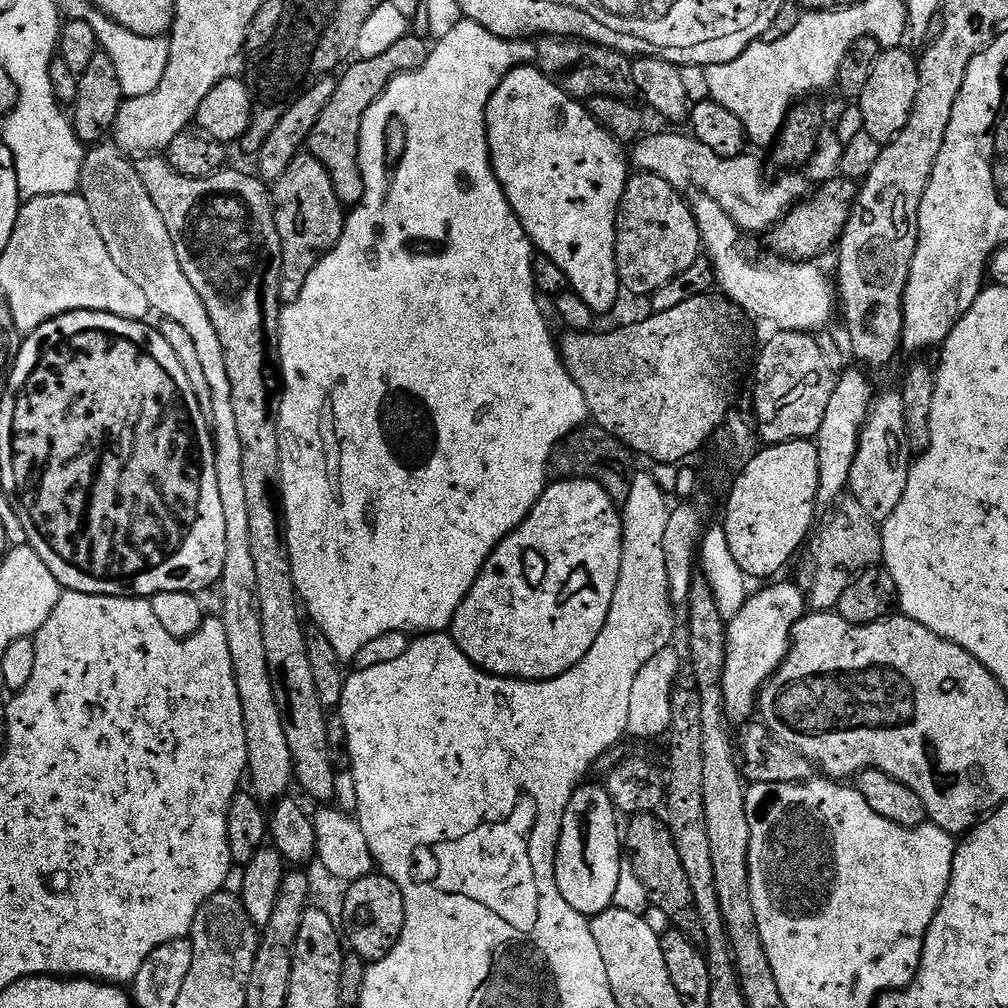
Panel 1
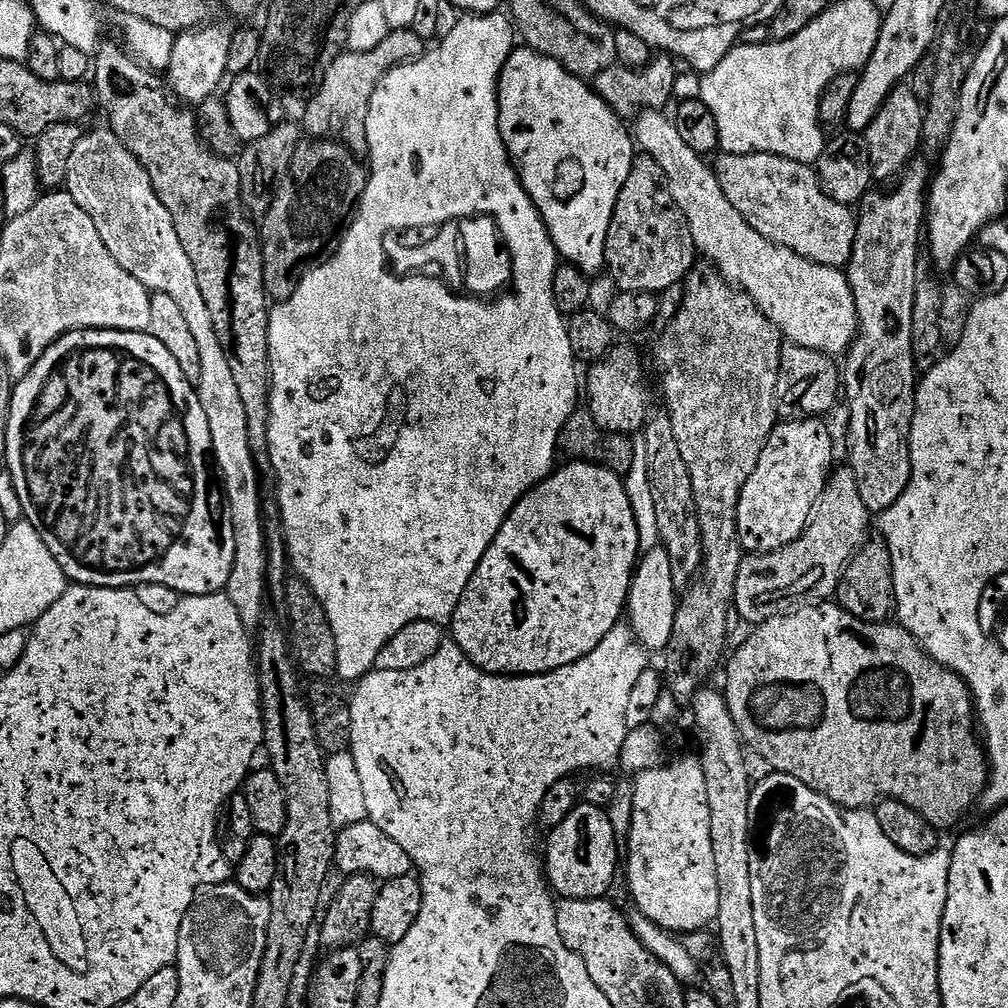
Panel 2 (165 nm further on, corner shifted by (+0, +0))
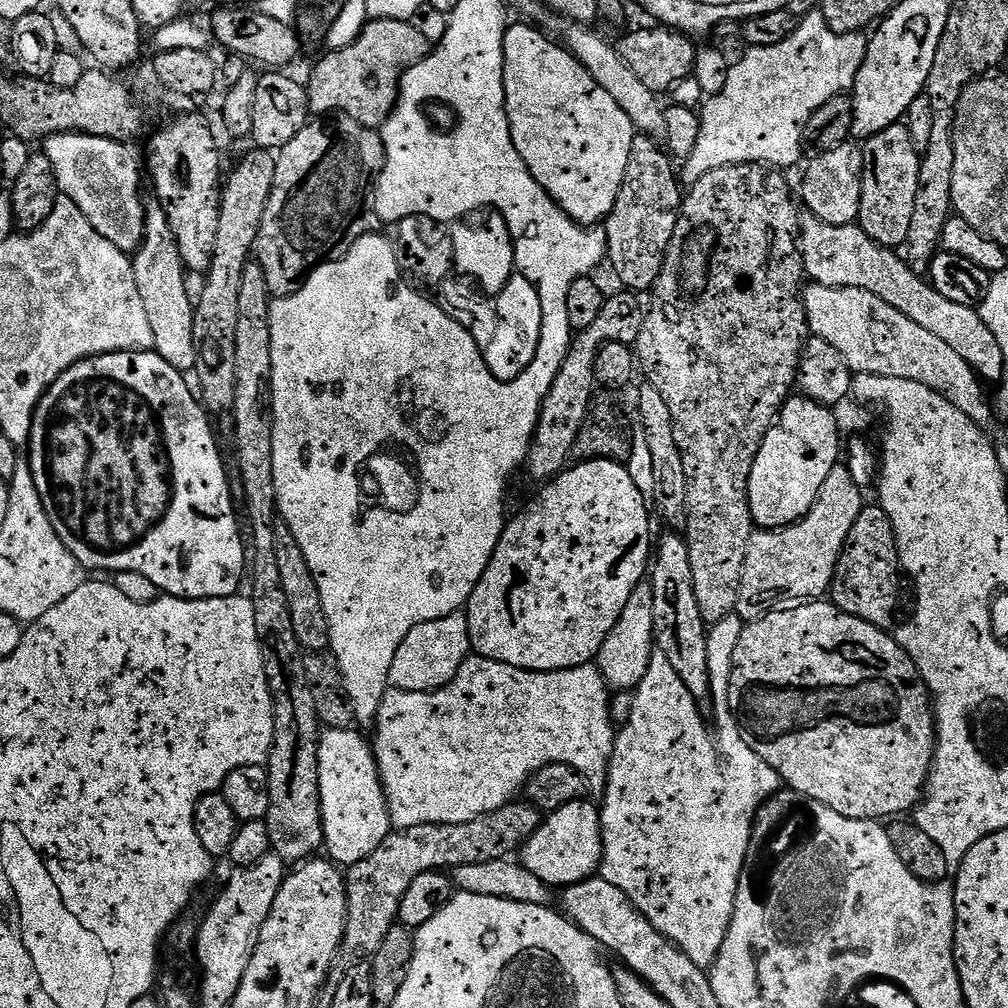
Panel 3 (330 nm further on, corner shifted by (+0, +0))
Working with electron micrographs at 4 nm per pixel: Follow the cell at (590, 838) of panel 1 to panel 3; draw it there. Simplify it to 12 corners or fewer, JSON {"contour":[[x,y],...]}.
{"contour":[[588,798],[547,813],[522,849],[557,890],[597,875],[600,810]]}

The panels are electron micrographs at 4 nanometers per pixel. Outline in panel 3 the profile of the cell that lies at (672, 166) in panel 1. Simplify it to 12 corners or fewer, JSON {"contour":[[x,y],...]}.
{"contour":[[801,215],[811,283],[872,292],[981,381],[1006,357],[979,311],[942,298],[856,224]]}

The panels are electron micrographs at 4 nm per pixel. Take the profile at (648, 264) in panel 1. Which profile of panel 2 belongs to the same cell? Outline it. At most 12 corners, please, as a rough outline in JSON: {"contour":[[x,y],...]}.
{"contour":[[633,159],[607,231],[620,292],[681,285],[698,253],[665,171]]}

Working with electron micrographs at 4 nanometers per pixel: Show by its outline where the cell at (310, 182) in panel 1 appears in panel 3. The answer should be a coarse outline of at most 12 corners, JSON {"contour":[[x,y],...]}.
{"contour":[[339,114],[275,153],[254,249],[292,296],[366,235],[388,150]]}

